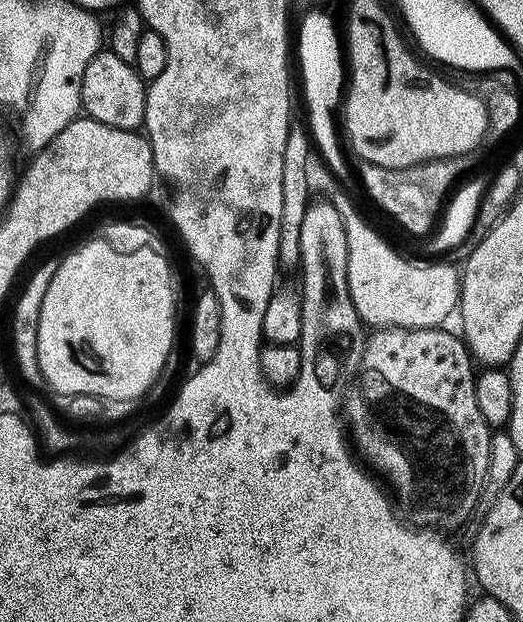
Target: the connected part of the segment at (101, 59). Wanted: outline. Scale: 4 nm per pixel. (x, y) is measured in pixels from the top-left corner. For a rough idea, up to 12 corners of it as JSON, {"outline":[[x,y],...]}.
{"outline":[[109,48],[81,84],[86,117],[138,131],[147,86]]}

